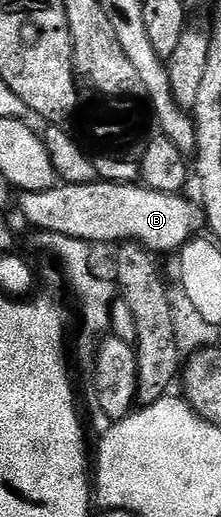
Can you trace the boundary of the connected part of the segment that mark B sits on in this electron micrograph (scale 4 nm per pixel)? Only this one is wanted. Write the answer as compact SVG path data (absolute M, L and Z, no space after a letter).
M59 182L43 191L23 191L17 196L16 207L22 210L22 215L31 223L31 228L39 231L76 237L91 245L117 245L129 241L139 243L141 247L147 247L155 253L181 252L203 226L204 216L199 204L189 203L185 194L160 193L137 182L102 182L84 185Z

